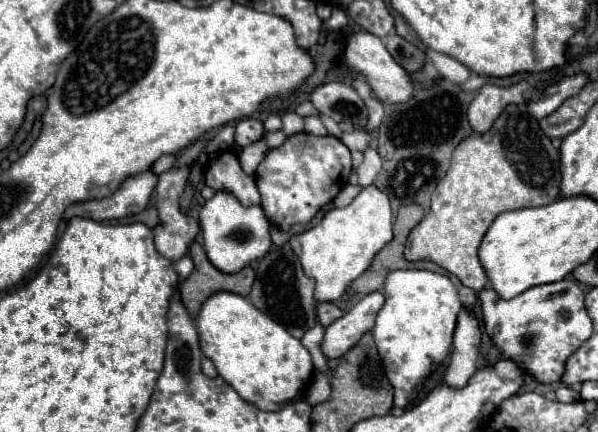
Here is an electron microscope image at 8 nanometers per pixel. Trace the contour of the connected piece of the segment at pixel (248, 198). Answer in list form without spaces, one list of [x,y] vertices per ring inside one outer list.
[[[226,150],[212,160],[212,164],[206,168],[204,182],[216,192],[234,194],[242,206],[260,204],[260,192],[256,188],[254,176],[248,176],[242,170],[238,156],[232,150]]]

